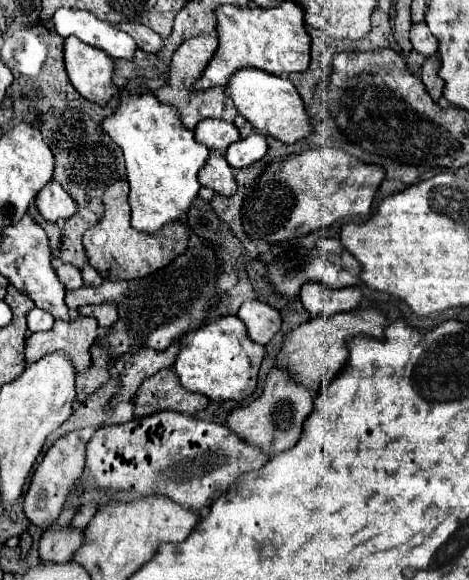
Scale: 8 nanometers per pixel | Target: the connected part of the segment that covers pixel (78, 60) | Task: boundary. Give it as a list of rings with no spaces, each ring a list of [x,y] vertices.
[[[77,37],[65,39],[65,69],[69,73],[69,79],[73,87],[83,95],[85,99],[97,103],[97,105],[107,105],[109,99],[117,93],[117,87],[113,83],[113,59],[105,51],[97,51],[97,47],[89,47],[81,43]]]

